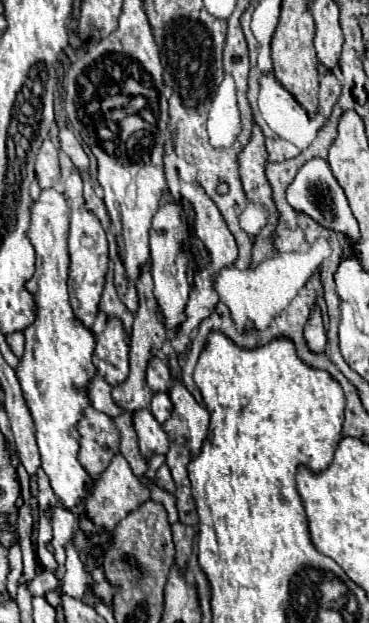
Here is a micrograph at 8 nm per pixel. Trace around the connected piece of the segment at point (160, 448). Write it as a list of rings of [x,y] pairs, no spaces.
[[[138,410],[134,414],[134,428],[138,434],[138,442],[140,442],[140,454],[146,462],[150,462],[154,454],[168,452],[170,440],[166,432],[162,430],[162,426],[154,420],[150,410]]]

